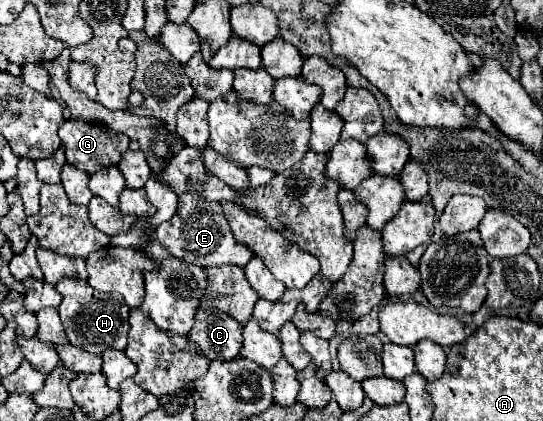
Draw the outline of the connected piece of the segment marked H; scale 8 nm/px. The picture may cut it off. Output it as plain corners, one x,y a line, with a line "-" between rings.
60,280
56,284
56,290
64,296
62,304
58,306
60,318
66,330
66,336
70,344
80,346
92,354
102,354
106,348
124,350
126,348
126,336
128,336
128,312
124,298
120,294
106,294
98,292
92,286
88,286
86,280

